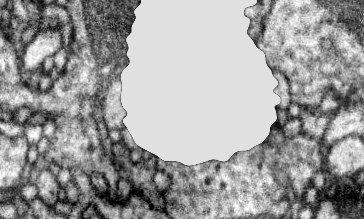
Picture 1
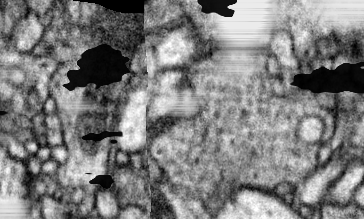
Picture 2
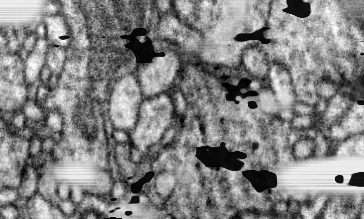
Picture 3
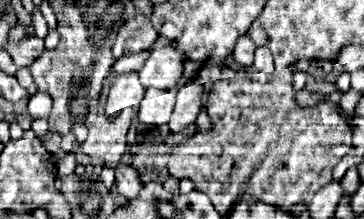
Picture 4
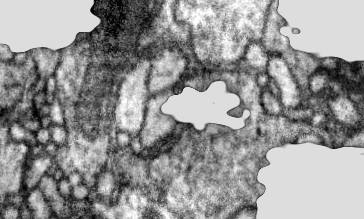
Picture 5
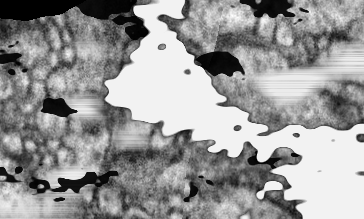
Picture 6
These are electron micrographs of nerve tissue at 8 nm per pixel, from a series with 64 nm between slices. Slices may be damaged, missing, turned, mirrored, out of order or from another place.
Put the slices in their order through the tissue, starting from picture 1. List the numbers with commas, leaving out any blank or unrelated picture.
1, 3, 5, 2, 4, 6

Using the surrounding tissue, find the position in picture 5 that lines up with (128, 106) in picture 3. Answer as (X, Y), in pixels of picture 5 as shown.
(128, 106)

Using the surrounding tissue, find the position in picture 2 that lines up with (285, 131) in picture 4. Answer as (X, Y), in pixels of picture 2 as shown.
(269, 115)

